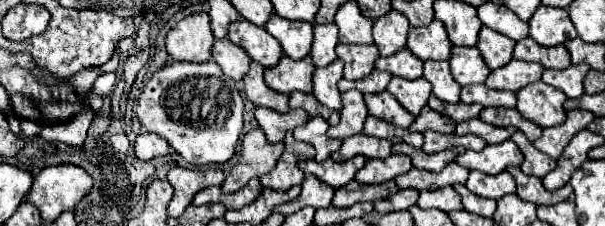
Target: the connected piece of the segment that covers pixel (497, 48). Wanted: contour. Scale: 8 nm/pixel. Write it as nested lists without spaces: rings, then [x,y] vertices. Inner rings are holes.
[[[482,26],[476,48],[480,50],[486,66],[490,70],[496,70],[496,68],[500,68],[500,66],[504,66],[512,60],[514,42],[508,36],[498,34],[496,30],[490,30],[490,28]]]

